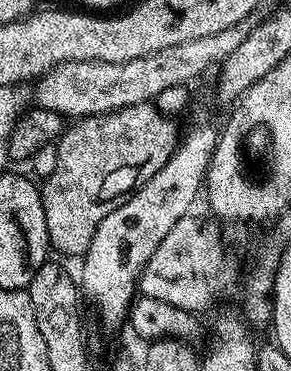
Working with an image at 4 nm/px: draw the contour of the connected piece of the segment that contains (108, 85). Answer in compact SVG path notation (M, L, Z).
M248 19L242 20L229 26L229 30L217 30L217 34L212 36L181 42L177 46L169 46L165 50L133 58L124 64L96 60L58 64L38 77L38 107L49 112L57 112L64 118L82 118L154 101L155 96L161 94L161 90L190 85L190 80L197 79L202 72L222 65L223 61L229 58L229 54L233 54L233 50L237 50L237 46L245 41L252 27Z

